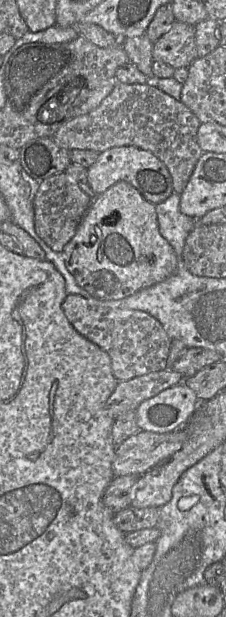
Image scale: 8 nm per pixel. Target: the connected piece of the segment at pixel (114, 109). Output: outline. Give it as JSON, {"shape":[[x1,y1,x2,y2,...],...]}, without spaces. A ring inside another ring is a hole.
{"shape":[[154,81,147,84,117,83,95,110,63,123,52,139,67,150,101,153,113,147,135,146,150,151,165,164,172,177,173,189,180,195,203,154,197,141,200,124,185,104,161,91]]}

